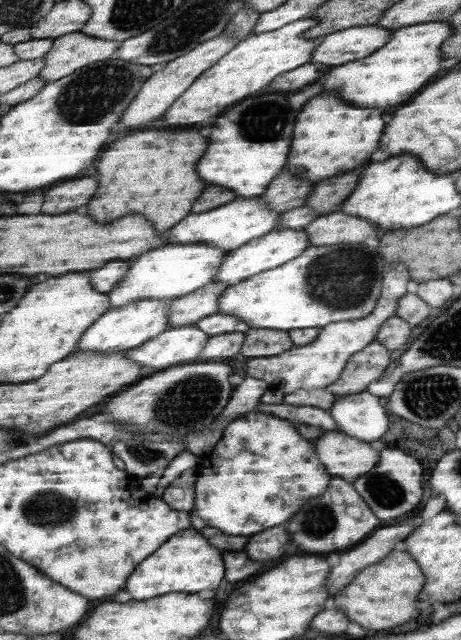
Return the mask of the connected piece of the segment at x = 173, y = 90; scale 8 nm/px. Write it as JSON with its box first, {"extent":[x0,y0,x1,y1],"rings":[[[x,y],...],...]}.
{"extent":[119,34,239,129],"rings":[[[220,34],[217,38],[209,39],[189,53],[168,62],[164,69],[157,71],[150,78],[147,78],[147,81],[143,82],[143,87],[135,96],[134,101],[127,106],[127,109],[123,110],[123,118],[119,118],[119,127],[131,127],[131,129],[151,127],[151,121],[162,119],[167,110],[174,105],[175,100],[181,94],[186,93],[191,84],[197,81],[199,75],[210,70],[215,63],[218,63],[225,54],[237,45],[237,42],[239,41]]]}

